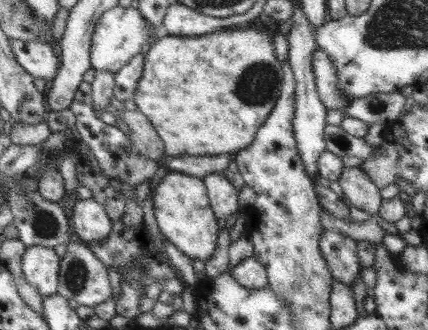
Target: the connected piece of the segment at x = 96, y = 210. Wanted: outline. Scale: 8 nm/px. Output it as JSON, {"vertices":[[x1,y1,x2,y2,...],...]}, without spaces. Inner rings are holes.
{"vertices":[[77,199,72,210,72,230,80,240,90,243,106,239,111,232,111,219,105,207,92,199]]}

